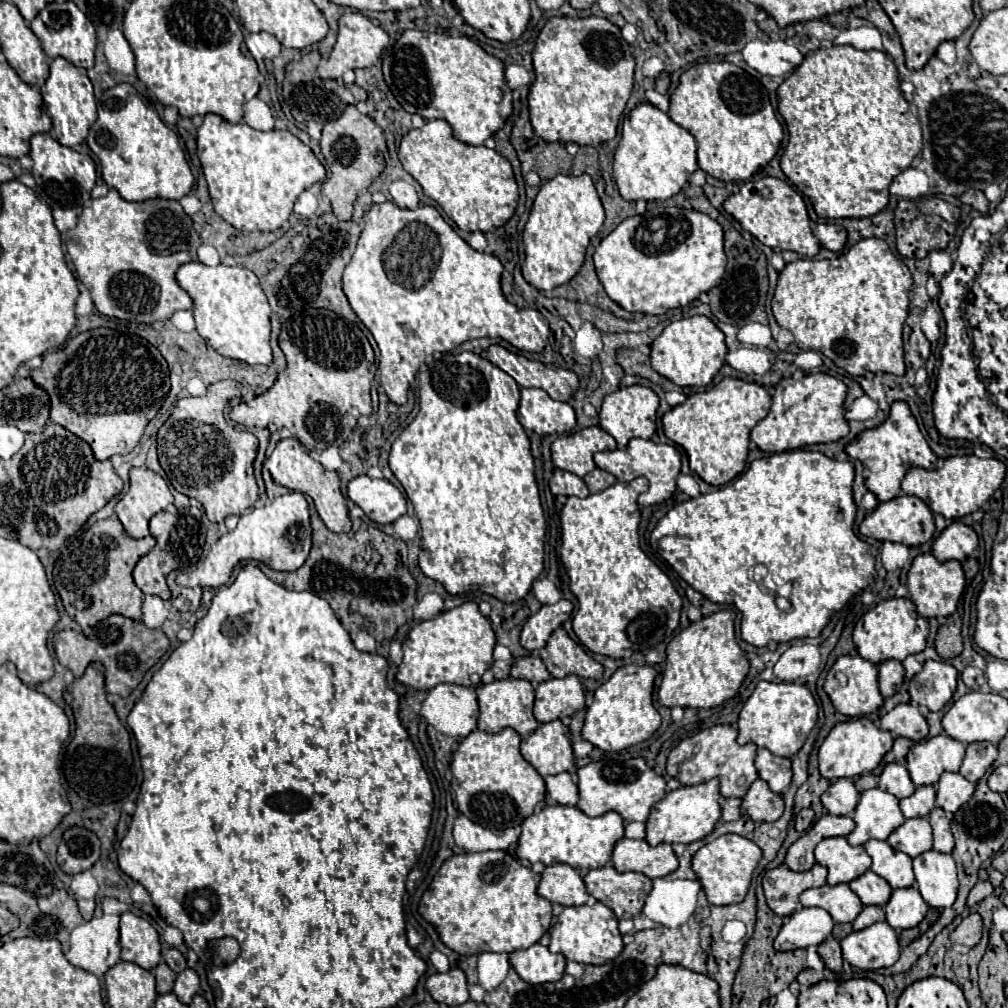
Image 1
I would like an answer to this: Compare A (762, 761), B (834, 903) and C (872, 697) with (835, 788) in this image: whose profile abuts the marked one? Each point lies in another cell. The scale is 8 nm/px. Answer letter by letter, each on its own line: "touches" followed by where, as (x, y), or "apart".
A: apart
B: apart
C: apart

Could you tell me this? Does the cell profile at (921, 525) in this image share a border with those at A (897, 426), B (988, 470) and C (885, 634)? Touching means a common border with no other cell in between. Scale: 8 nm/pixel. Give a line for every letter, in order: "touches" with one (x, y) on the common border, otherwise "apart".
A: touches (890, 499)
B: touches (921, 501)
C: apart

